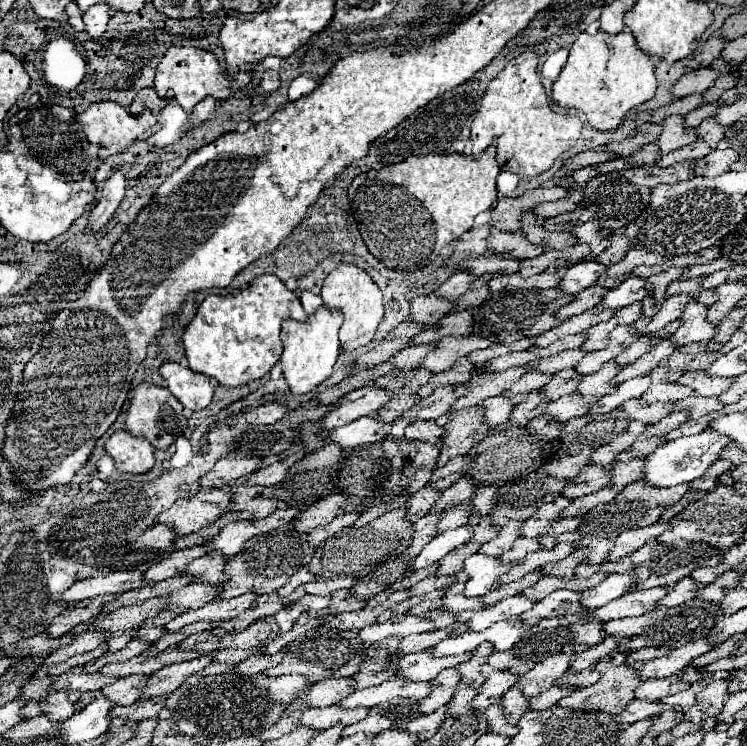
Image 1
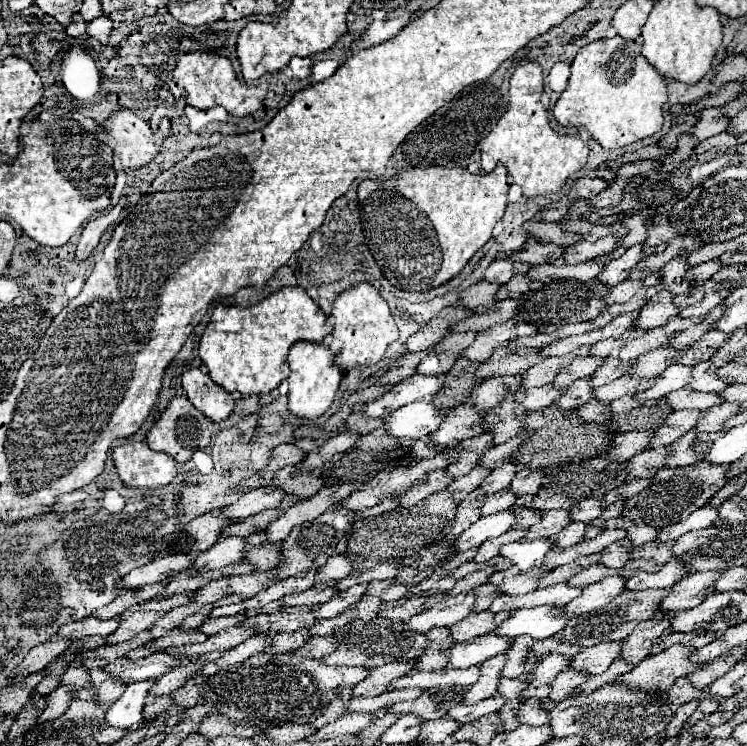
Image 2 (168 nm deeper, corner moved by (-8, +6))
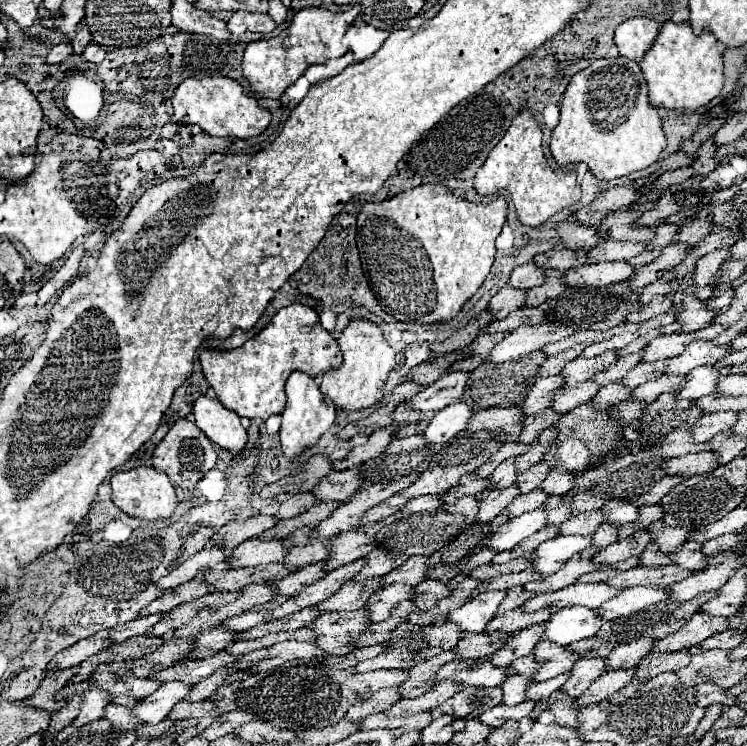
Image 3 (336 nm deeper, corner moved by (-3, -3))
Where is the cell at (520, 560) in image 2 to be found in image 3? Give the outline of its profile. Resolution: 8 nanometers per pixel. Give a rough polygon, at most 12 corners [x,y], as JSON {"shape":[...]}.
{"shape":[[558,535],[544,541],[532,569],[552,575],[592,545],[592,537]]}

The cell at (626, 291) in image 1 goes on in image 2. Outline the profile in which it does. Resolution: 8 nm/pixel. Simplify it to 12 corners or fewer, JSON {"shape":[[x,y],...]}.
{"shape":[[671,260],[659,270],[659,286],[673,294],[689,292],[689,266]]}

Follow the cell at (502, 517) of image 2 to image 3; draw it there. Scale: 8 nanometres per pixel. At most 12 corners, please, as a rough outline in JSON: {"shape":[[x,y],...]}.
{"shape":[[546,509],[512,517],[492,535],[490,549],[512,549],[544,529]]}

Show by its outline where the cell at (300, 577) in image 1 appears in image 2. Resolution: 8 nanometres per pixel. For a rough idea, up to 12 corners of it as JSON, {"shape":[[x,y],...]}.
{"shape":[[331,556],[315,574],[313,586],[345,578],[351,572],[347,556]]}

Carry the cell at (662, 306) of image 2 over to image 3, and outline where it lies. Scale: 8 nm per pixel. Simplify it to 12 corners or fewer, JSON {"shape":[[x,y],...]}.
{"shape":[[690,291],[674,295],[682,331],[712,325],[714,311]]}

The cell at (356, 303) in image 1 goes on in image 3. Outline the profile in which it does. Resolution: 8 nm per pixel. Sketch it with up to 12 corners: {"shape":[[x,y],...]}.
{"shape":[[376,323],[342,331],[320,391],[342,411],[382,403],[394,349]]}

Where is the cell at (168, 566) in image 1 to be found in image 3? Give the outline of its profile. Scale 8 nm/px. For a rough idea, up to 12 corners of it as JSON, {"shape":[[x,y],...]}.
{"shape":[[282,539],[244,541],[230,553],[230,567],[282,563]]}

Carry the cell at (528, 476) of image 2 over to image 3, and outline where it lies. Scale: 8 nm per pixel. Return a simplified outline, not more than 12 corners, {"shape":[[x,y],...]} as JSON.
{"shape":[[564,469],[552,470],[540,489],[561,495],[576,483],[576,474]]}

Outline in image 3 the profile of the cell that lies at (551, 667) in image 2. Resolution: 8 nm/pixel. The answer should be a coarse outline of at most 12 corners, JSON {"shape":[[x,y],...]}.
{"shape":[[582,657],[566,685],[570,697],[582,695],[608,671],[604,657]]}

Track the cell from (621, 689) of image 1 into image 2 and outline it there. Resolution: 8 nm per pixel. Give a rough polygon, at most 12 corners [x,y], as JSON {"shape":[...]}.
{"shape":[[673,644],[617,680],[629,690],[665,690],[699,666]]}

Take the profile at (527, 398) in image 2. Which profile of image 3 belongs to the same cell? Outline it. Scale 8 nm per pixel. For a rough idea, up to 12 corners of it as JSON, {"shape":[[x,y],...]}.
{"shape":[[584,381],[554,395],[552,409],[568,413],[590,401],[602,385]]}

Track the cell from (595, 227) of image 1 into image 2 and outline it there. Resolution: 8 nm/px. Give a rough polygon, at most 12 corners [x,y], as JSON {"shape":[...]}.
{"shape":[[643,216],[619,220],[627,234],[619,240],[629,248],[641,244],[647,236]]}

